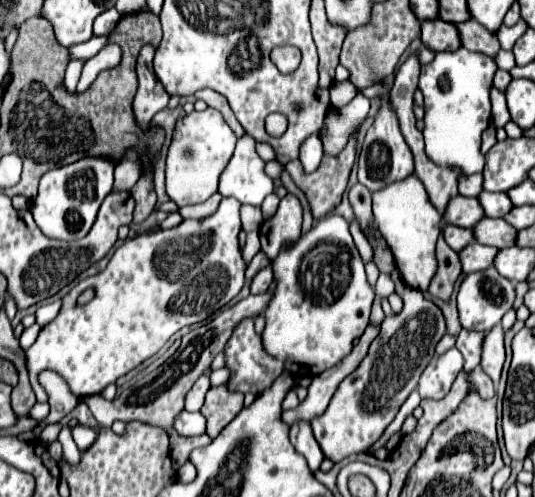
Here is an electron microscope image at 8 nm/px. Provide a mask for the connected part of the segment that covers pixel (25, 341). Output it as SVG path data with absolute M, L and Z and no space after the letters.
M32 324L30 328L26 328L24 332L22 332L22 336L20 336L20 346L22 346L22 350L26 350L26 348L30 348L34 342L36 342L36 338L38 338L38 332L40 332L42 328L38 326L38 324Z

